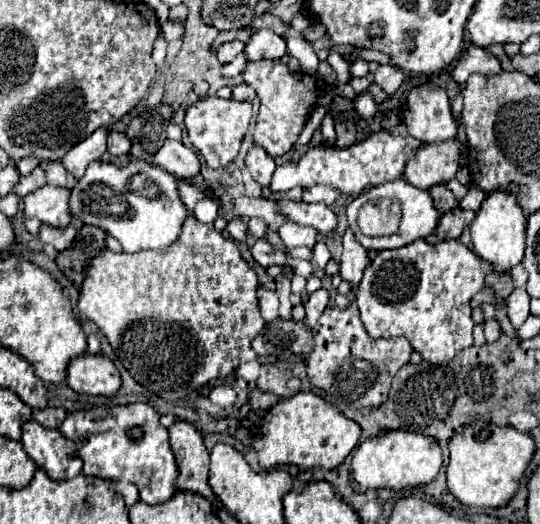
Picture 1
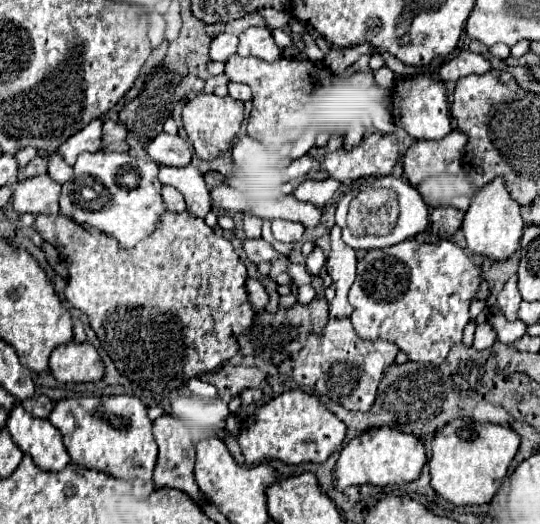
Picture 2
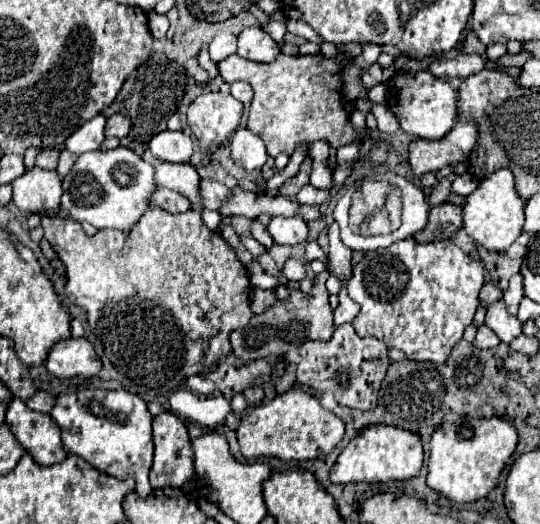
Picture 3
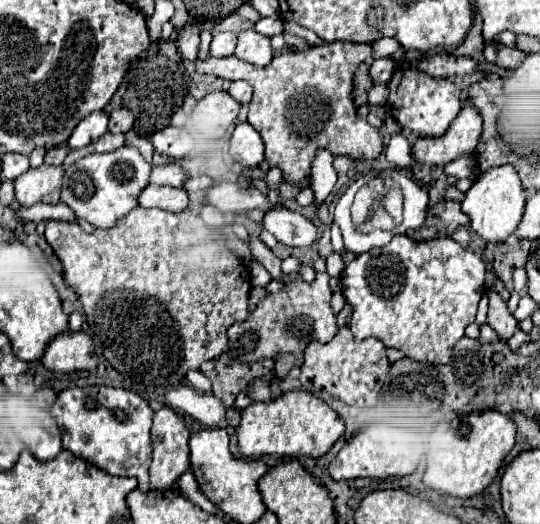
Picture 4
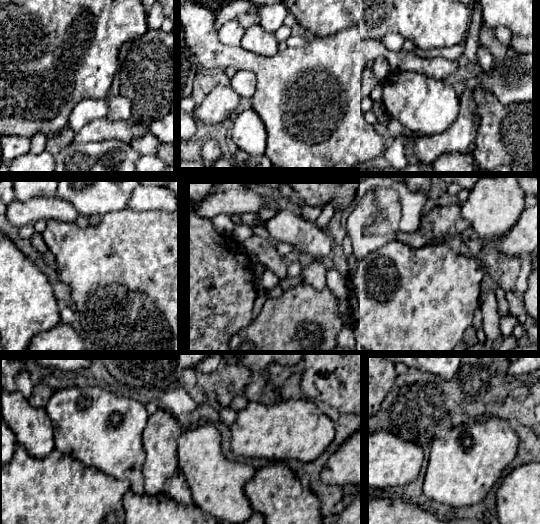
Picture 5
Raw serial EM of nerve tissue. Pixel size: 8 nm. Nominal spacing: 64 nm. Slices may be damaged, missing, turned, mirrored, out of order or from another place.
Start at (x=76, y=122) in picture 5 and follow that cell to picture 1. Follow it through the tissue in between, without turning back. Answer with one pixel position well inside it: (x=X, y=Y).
(x=76, y=160)

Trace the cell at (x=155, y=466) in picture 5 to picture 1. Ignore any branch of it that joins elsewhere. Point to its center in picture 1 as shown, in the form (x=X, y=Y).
(x=192, y=457)

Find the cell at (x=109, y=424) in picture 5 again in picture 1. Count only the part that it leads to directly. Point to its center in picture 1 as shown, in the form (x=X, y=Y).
(x=119, y=443)

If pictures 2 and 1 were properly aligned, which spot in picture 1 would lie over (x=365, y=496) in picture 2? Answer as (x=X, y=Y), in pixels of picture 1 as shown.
(x=379, y=497)

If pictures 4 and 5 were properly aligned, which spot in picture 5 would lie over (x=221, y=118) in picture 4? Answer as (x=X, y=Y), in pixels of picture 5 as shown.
(x=225, y=109)

